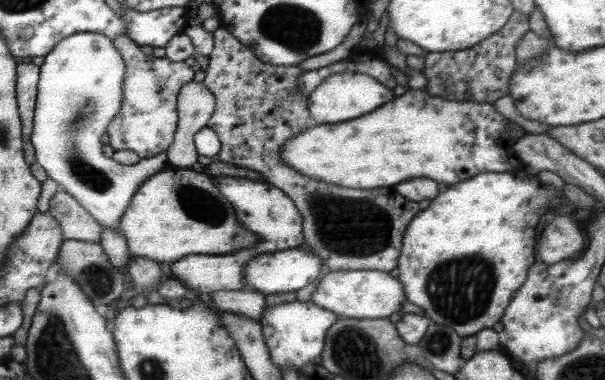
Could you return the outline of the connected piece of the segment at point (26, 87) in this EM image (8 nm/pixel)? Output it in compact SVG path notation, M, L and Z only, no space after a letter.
M33 62L20 64L18 96L22 120L24 121L25 140L34 139L41 80L42 66L36 65Z

